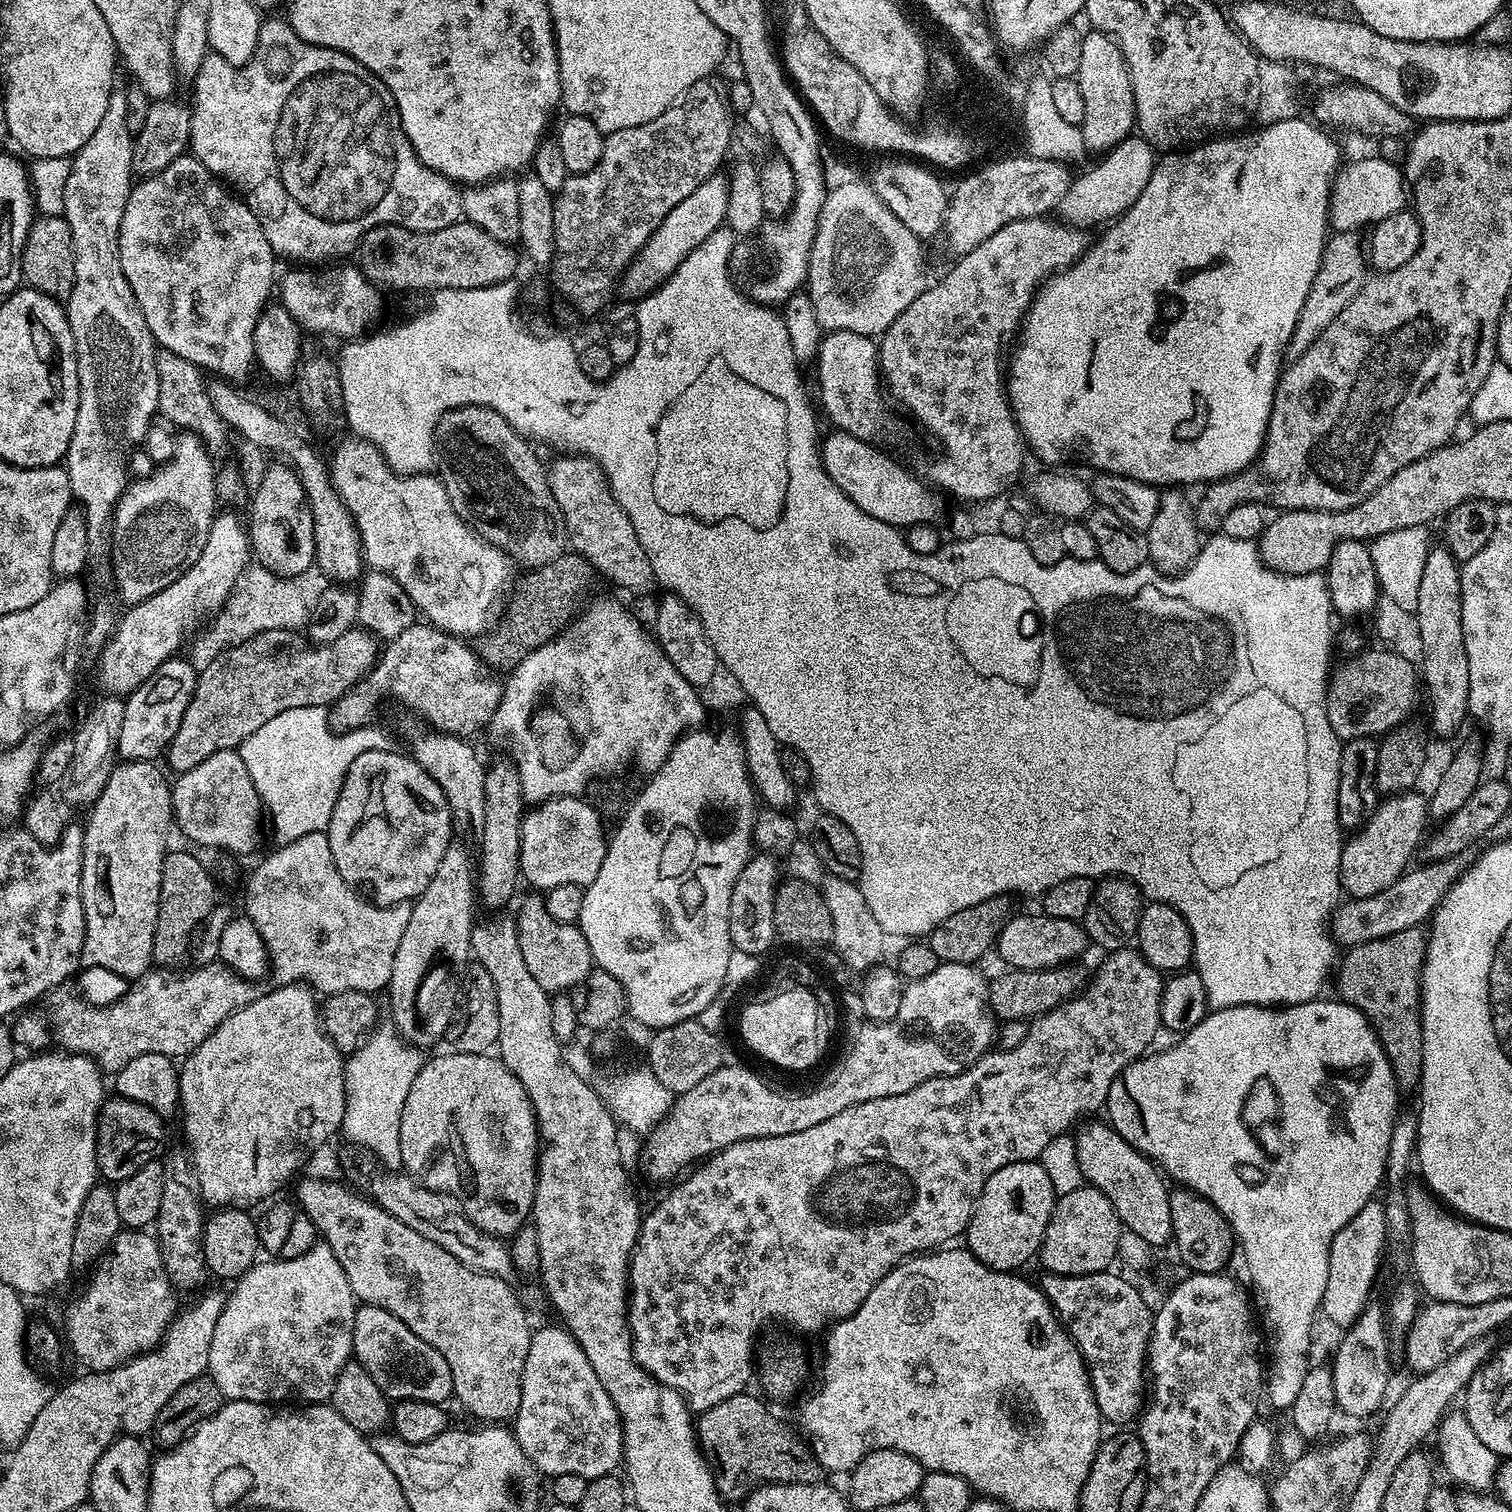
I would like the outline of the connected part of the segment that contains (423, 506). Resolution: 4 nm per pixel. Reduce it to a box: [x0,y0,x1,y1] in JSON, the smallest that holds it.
[330,438,506,638]

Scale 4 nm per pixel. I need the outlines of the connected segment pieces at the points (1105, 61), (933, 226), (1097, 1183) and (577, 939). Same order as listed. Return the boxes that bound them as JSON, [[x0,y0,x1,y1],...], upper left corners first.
[[1074,31,1136,154],[870,162,949,242],[1075,1120,1172,1246],[514,894,594,994]]

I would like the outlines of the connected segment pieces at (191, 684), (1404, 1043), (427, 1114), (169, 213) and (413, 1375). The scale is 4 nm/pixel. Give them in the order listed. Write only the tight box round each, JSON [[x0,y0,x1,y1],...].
[[117,658,198,761],[1335,928,1428,1093],[400,1050,538,1238],[120,154,278,382],[352,1304,453,1405]]

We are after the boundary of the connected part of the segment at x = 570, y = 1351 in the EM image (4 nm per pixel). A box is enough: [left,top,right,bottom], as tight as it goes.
[512,1324,624,1481]

